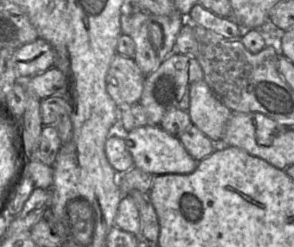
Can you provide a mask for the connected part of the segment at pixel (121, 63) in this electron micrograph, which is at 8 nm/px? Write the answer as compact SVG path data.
M116 53L106 77L106 89L116 105L140 102L146 76L133 58Z

